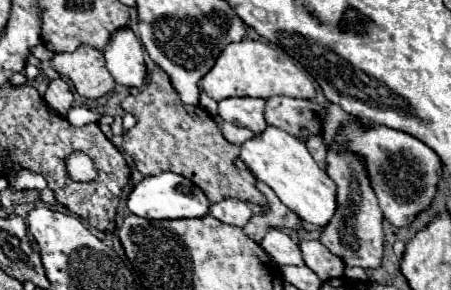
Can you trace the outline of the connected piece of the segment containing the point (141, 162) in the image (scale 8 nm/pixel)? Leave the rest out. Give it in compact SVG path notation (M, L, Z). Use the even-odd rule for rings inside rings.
M156 66L146 86L132 90L122 100L122 108L124 112L138 116L138 124L124 132L122 148L132 156L136 168L144 176L170 170L192 180L206 194L206 198L210 198L212 204L232 196L256 206L266 206L266 196L256 188L256 180L250 170L240 170L234 166L240 148L230 144L218 132L214 118L204 108L192 106L190 110L186 104L182 104L170 84L168 74L162 68Z

